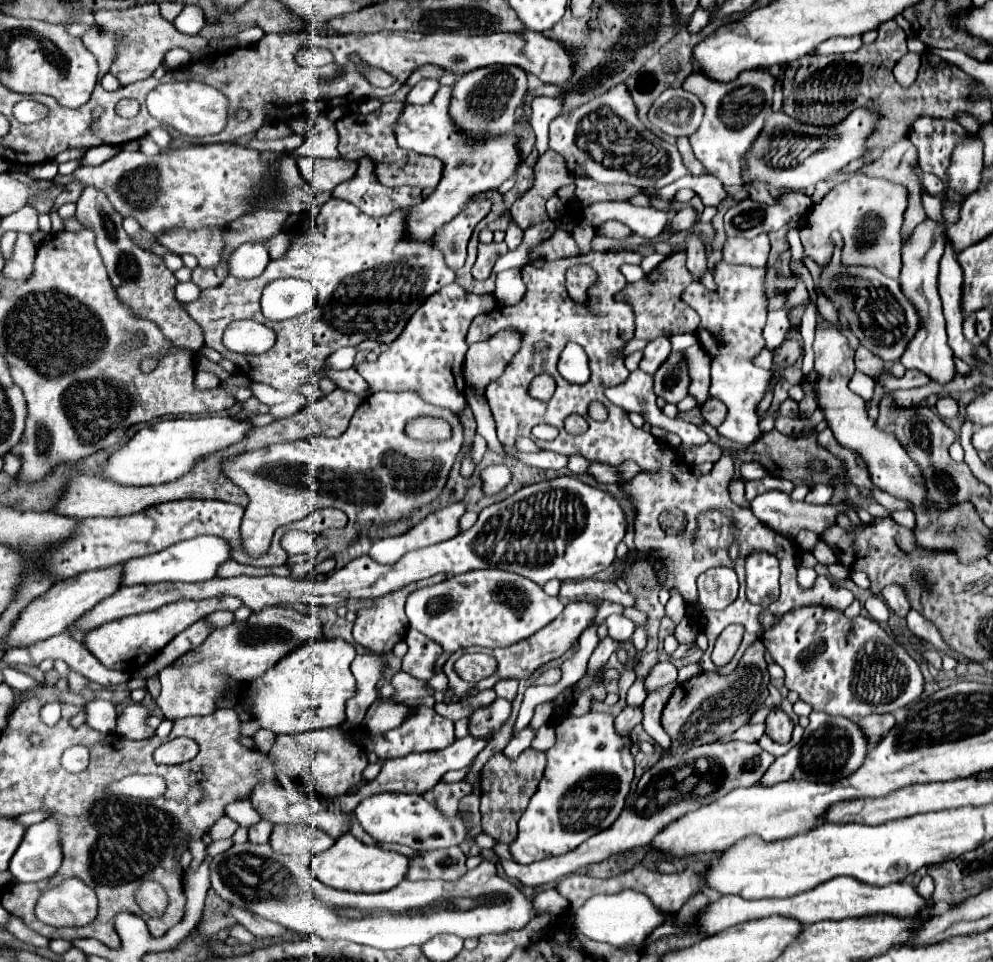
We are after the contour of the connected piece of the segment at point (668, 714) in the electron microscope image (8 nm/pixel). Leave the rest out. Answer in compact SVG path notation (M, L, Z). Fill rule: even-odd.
M758 640L746 648L746 654L742 656L742 662L738 662L734 674L720 676L714 672L702 672L678 684L660 716L662 728L672 740L672 754L680 756L694 746L716 742L722 736L734 734L740 726L750 722L754 712L764 706L764 700L768 696L770 676L766 670L764 652L766 648Z

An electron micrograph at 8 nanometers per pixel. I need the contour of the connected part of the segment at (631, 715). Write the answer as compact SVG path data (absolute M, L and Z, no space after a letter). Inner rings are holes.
M624 708L616 718L614 718L614 728L622 738L630 738L630 732L636 724L642 722L642 708Z

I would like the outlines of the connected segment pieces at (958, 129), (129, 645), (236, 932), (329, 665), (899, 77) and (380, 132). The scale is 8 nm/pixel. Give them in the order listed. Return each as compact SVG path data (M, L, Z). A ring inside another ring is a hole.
M918 116L912 124L910 142L918 148L918 164L922 172L932 172L944 180L950 152L964 134L966 130L954 120Z
M228 594L216 596L216 598L206 598L206 600L178 600L178 602L170 602L170 604L162 606L162 608L158 608L154 612L134 614L134 616L126 616L122 620L106 622L106 626L98 626L98 628L86 632L82 644L106 668L126 670L126 674L132 674L140 666L144 666L152 656L156 656L176 634L186 630L196 620L208 616L208 614L212 614L216 610L234 612L240 606L242 606L240 598L234 598L234 596L228 596Z
M238 924L230 928L230 936L234 936L236 940L240 940L240 942L244 942L244 944L254 944L254 942L256 942L256 936L250 934L244 926L238 926Z
M340 638L310 640L300 650L290 652L248 688L246 696L250 698L248 702L256 720L274 734L298 734L344 724L344 704L354 694L356 686L350 672L354 658L354 646Z
M908 52L908 54L894 66L896 82L898 82L902 88L910 88L910 86L914 84L914 80L916 80L918 68L920 68L920 54Z
M384 100L382 106L378 110L374 110L372 114L360 114L360 112L348 112L344 114L338 122L336 122L336 130L340 136L338 142L338 152L340 154L348 154L348 152L364 152L368 158L372 158L374 162L374 172L376 178L384 184L384 186L418 186L418 188L430 188L434 190L438 186L438 182L442 180L442 162L434 156L422 156L418 152L412 150L402 150L394 138L394 130L392 126L396 124L396 120L402 114L404 104L400 102L392 102L392 100Z

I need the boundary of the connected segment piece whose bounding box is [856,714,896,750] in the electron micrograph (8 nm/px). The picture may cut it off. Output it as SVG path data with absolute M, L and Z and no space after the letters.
M870 714L866 718L856 718L858 726L862 726L862 730L866 730L866 738L870 738L870 750L878 744L878 738L882 738L882 734L888 734L888 730L894 726L896 718L894 714Z

